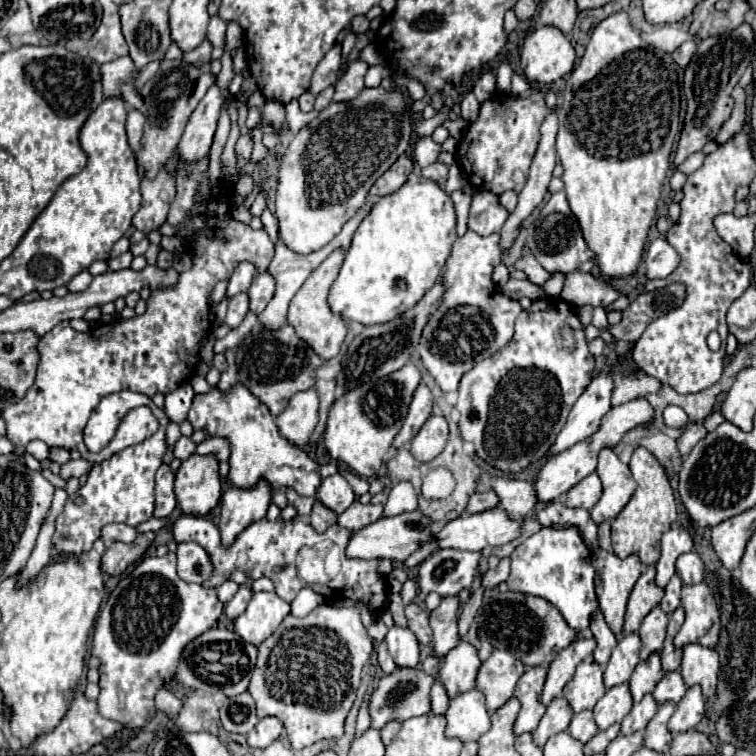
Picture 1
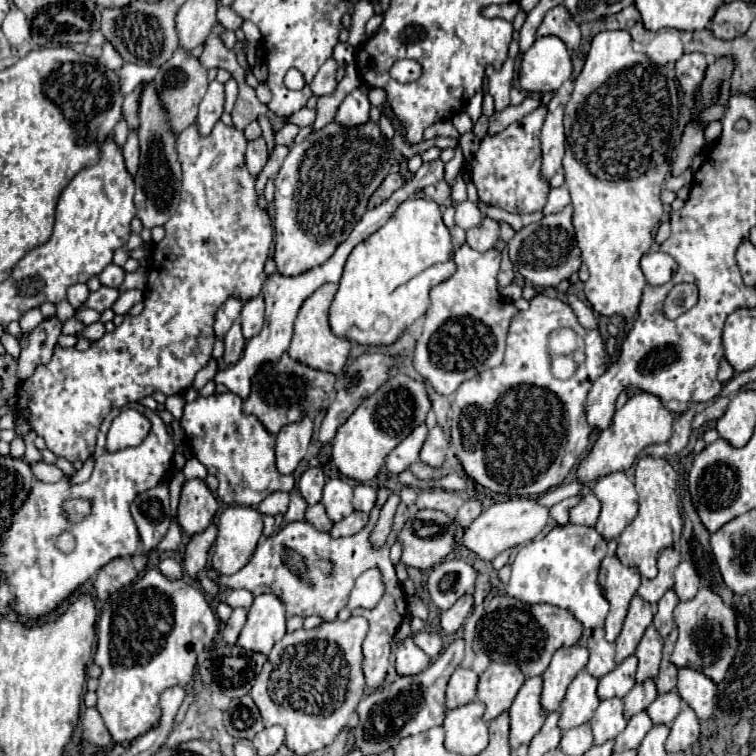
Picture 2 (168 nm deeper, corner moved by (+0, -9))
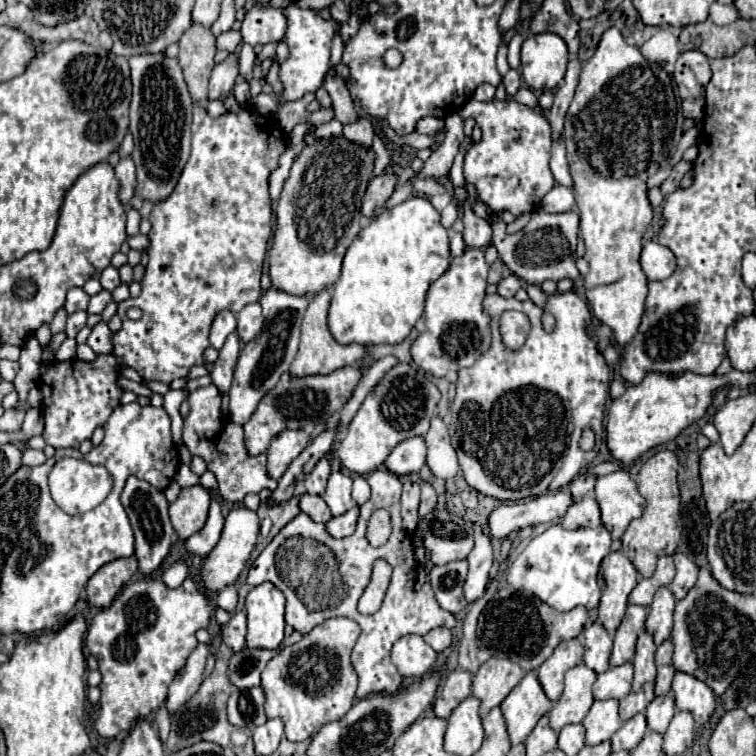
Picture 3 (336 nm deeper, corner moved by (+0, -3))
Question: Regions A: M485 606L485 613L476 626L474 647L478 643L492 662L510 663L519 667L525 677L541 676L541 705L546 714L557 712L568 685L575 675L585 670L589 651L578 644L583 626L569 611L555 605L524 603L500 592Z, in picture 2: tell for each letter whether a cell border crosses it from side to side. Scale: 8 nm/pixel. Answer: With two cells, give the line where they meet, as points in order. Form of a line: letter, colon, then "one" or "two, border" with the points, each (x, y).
A: two, border (577, 644), (558, 648), (540, 675)

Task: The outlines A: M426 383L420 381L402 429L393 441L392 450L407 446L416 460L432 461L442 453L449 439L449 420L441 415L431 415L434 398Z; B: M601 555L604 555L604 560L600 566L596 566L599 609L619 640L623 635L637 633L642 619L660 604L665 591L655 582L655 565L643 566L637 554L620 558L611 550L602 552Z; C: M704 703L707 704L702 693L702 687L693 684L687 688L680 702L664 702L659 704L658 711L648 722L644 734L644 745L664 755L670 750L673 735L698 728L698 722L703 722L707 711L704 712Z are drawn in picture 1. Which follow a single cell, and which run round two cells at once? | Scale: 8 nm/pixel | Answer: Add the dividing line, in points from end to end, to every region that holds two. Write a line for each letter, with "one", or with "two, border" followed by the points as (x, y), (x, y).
A: two, border (431, 415), (423, 422), (407, 446)
B: two, border (644, 566), (627, 599), (622, 627), (624, 634)
C: two, border (677, 704), (667, 721), (669, 732), (672, 735)

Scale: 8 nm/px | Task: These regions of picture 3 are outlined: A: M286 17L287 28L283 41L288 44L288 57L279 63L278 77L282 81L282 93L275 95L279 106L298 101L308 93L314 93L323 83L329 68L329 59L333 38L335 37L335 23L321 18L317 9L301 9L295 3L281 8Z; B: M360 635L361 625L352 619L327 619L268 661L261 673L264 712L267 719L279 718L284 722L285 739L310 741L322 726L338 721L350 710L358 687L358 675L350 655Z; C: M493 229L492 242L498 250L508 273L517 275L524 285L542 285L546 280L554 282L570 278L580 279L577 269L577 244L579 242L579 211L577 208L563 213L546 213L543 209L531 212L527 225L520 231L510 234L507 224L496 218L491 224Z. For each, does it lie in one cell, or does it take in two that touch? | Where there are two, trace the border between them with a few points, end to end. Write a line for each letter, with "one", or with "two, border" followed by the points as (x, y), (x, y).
A: one
B: one
C: one

